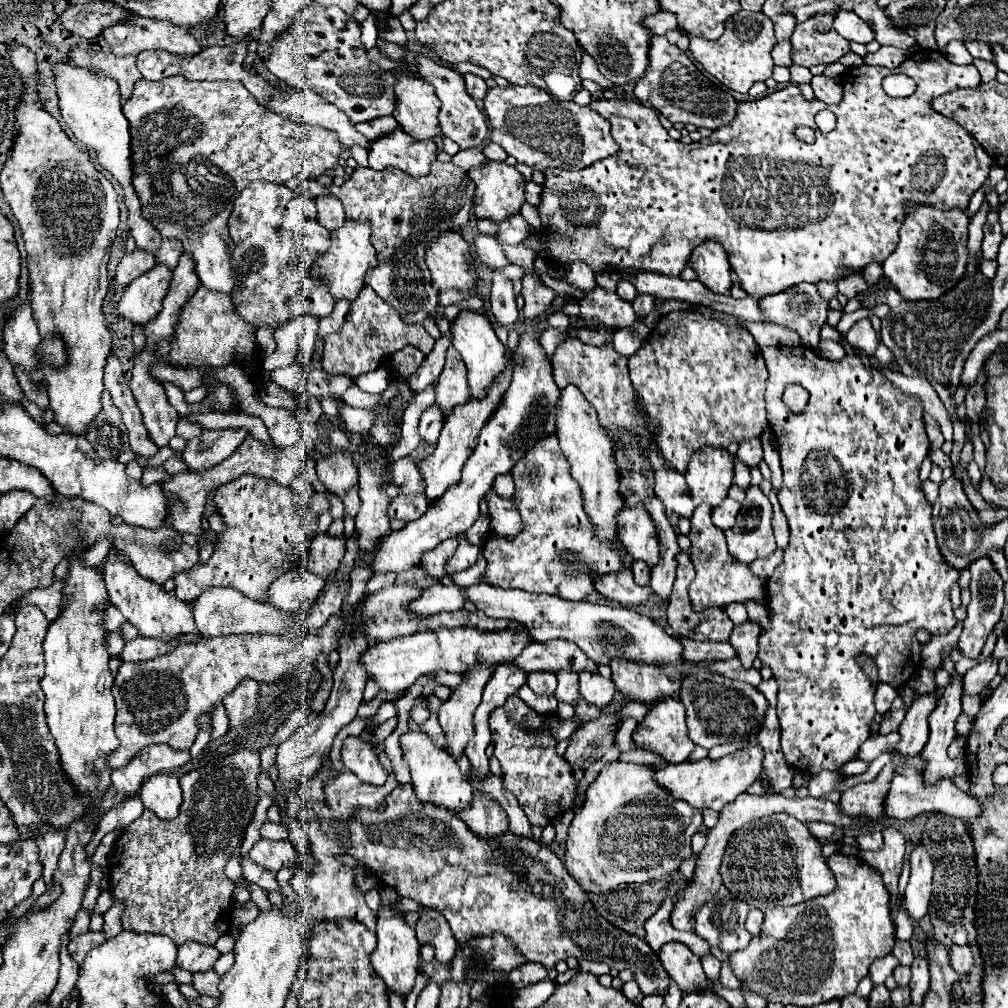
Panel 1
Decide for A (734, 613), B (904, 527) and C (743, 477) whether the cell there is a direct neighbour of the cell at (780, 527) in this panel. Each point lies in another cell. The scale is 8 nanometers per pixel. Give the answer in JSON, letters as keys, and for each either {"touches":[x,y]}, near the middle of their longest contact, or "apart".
{"A":"apart","B":{"touches":[786,520]},"C":"apart"}

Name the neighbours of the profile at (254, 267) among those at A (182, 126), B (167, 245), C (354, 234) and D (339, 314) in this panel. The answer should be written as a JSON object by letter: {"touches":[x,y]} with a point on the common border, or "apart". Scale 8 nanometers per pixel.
{"A":{"touches":[229,232]},"B":"apart","C":{"touches":[313,268]},"D":{"touches":[331,311]}}

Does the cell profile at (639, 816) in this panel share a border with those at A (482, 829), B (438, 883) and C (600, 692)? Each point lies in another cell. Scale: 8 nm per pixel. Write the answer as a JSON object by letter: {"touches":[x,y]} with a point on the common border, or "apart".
{"A":"apart","B":{"touches":[574,879]},"C":"apart"}

